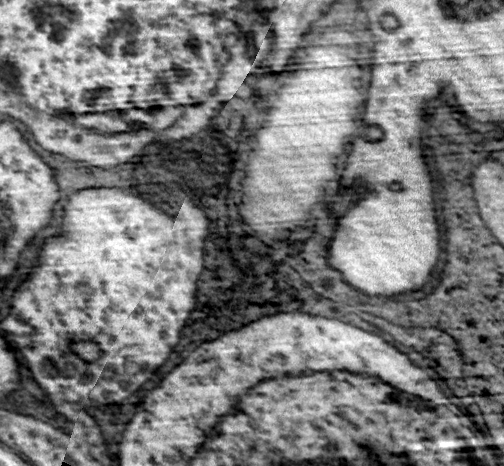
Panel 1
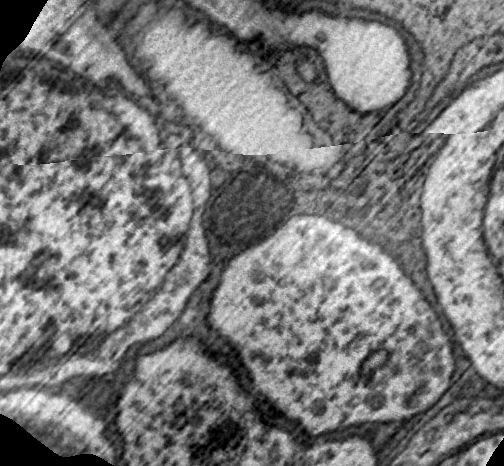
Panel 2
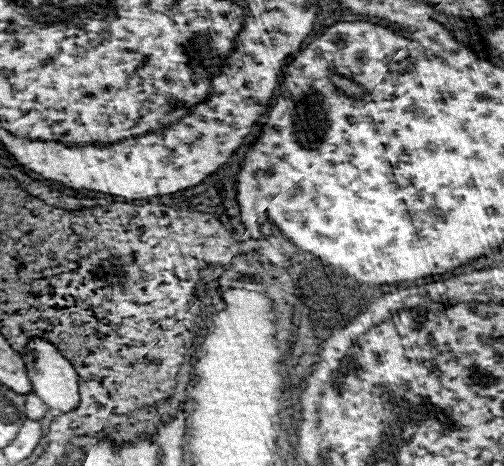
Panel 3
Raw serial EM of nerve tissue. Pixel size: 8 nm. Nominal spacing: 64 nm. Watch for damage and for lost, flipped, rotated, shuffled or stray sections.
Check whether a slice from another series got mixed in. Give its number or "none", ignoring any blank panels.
none

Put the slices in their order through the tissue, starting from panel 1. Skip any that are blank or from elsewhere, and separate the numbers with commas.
1, 2, 3

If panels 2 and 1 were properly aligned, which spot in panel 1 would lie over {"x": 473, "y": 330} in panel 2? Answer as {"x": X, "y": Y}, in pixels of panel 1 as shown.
{"x": 163, "y": 409}

